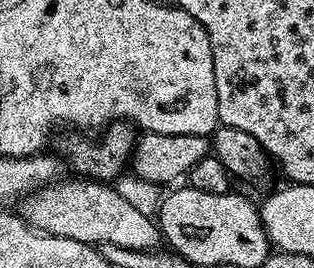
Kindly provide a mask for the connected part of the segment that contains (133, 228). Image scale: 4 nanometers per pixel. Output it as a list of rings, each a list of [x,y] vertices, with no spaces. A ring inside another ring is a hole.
[[[64,177],[54,183],[46,183],[44,187],[23,196],[17,214],[33,229],[82,243],[108,243],[121,245],[121,249],[142,251],[156,250],[161,243],[158,222],[122,199],[121,193],[117,193],[114,185],[107,181]]]

